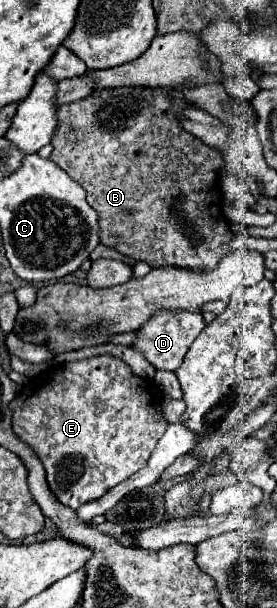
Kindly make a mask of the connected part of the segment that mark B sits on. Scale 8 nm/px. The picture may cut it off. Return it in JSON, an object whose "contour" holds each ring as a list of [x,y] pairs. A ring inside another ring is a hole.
{"contour":[[[136,86],[136,88],[114,88],[114,90],[104,88],[104,90],[96,90],[94,94],[90,94],[84,100],[60,106],[58,126],[56,126],[56,132],[52,136],[54,150],[52,150],[50,160],[54,160],[54,164],[58,164],[66,174],[72,176],[72,180],[76,180],[86,190],[88,204],[98,212],[100,242],[104,246],[110,246],[110,248],[118,250],[120,254],[130,256],[134,260],[142,260],[142,262],[150,264],[152,268],[174,266],[174,268],[188,268],[188,270],[210,270],[210,268],[214,268],[218,264],[218,260],[222,260],[222,256],[226,256],[226,252],[234,252],[228,246],[230,240],[232,240],[232,232],[228,228],[228,222],[226,222],[224,214],[220,212],[222,210],[222,192],[220,192],[220,174],[218,172],[224,166],[224,160],[222,160],[218,150],[212,150],[202,140],[188,134],[180,126],[180,120],[178,120],[176,112],[180,108],[184,108],[184,106],[186,106],[186,102],[172,98],[166,88],[142,88],[142,86]]]}

